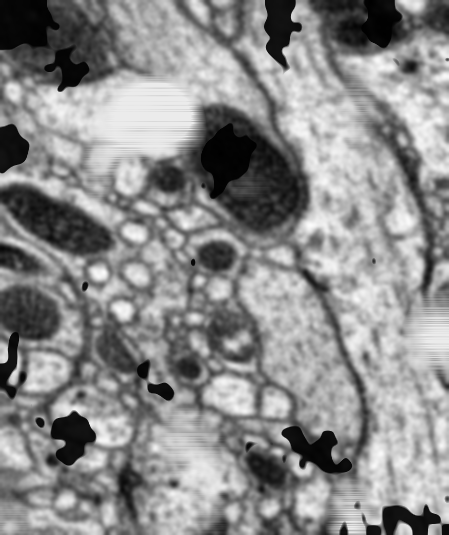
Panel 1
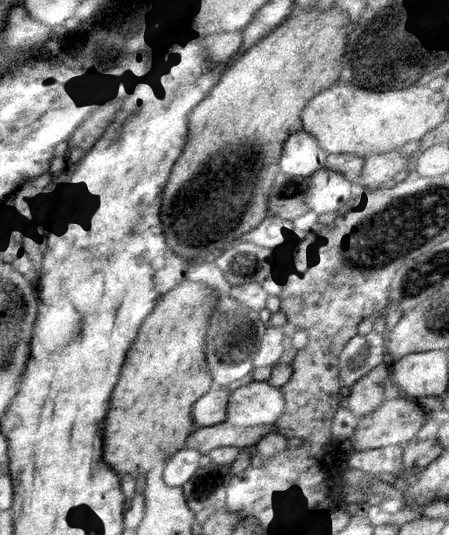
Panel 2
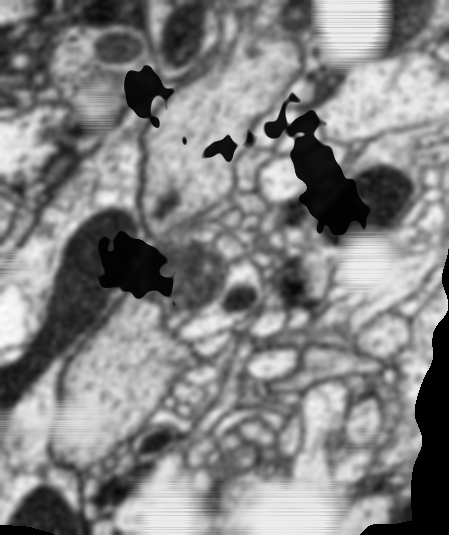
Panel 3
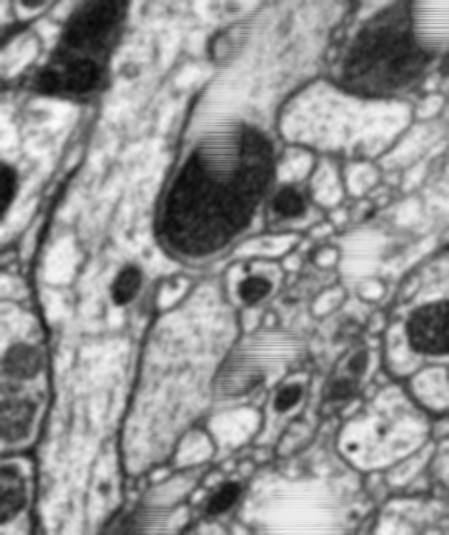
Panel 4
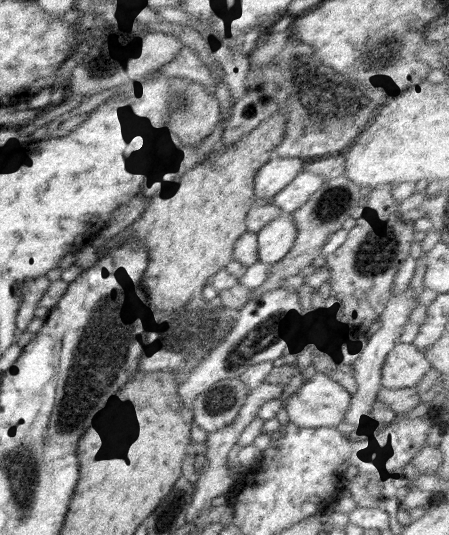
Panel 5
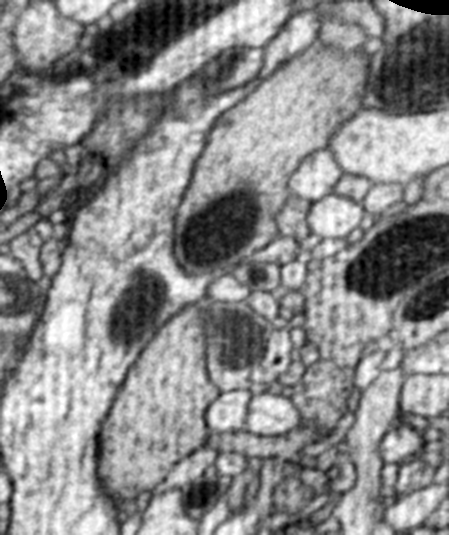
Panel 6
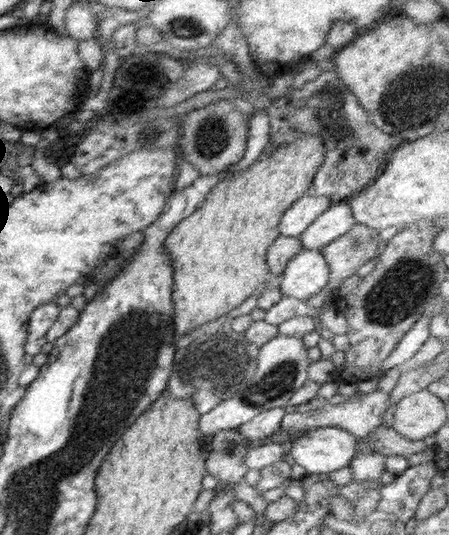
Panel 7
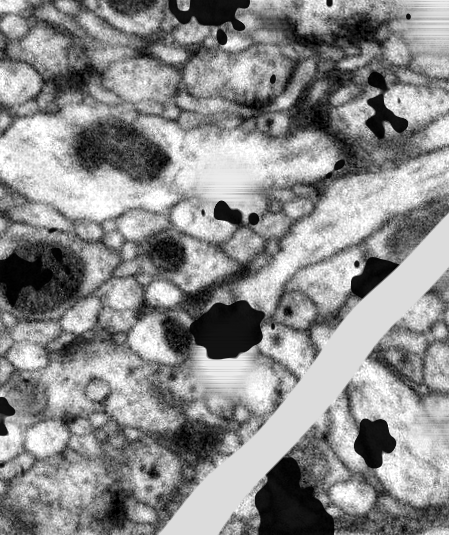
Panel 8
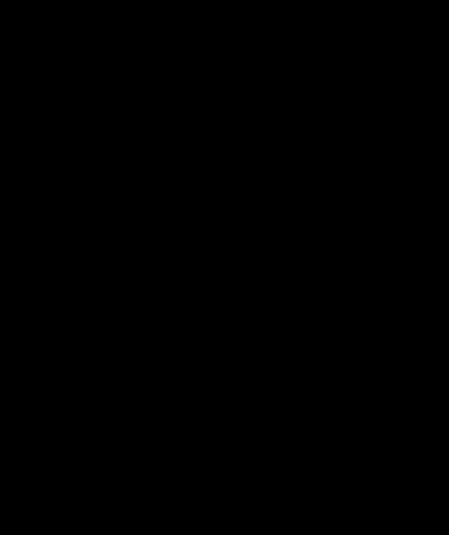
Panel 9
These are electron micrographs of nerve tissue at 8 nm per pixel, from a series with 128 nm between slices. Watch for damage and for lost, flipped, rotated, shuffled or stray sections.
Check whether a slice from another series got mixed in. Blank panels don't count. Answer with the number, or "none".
8

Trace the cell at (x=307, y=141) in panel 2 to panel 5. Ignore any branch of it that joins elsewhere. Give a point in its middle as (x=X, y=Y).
(x=279, y=172)

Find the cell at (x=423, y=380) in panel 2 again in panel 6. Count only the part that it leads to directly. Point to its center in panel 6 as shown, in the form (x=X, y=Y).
(x=429, y=397)

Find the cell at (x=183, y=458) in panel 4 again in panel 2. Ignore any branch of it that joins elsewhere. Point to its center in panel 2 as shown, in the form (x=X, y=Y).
(x=213, y=409)

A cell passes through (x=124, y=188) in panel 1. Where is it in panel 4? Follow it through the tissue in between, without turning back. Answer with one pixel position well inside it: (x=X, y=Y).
(x=325, y=188)

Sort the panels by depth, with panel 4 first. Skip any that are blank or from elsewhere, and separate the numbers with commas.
4, 1, 2, 6, 3, 7, 5

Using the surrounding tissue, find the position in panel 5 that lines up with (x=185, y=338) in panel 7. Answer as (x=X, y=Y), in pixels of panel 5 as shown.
(x=169, y=300)

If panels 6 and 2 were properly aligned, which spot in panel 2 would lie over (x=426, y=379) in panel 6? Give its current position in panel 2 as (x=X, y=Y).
(x=418, y=358)

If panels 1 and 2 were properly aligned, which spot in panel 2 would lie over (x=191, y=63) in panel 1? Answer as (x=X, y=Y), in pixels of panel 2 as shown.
(x=269, y=72)

